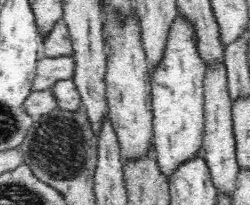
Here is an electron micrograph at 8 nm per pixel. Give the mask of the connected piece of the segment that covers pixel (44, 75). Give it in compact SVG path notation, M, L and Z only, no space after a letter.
M41 54L37 63L34 91L52 89L58 82L74 80L76 76L76 61L73 54L64 56Z

